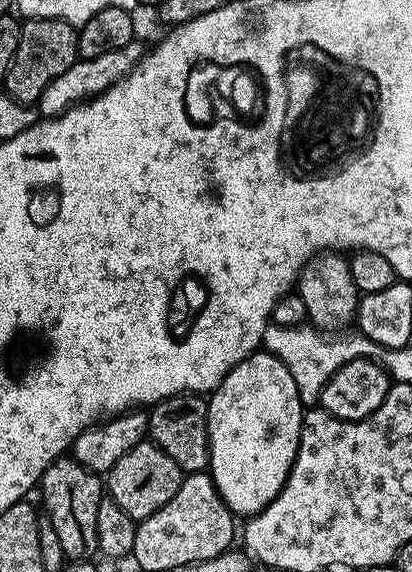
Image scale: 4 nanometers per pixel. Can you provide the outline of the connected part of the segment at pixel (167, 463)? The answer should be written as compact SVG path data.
M141 442L133 446L113 468L106 473L107 495L126 512L129 518L137 522L154 514L174 494L178 494L178 486L182 479L180 467L158 445L151 442Z

